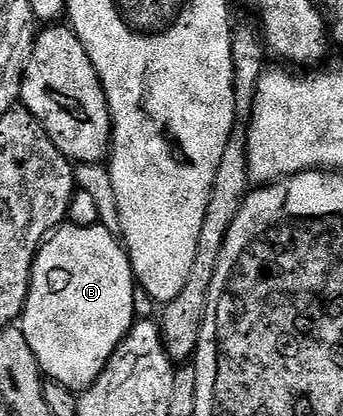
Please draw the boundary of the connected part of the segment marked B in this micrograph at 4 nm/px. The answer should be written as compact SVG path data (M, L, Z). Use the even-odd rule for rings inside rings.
M67 222L56 228L43 241L42 248L39 249L38 254L35 256L35 264L31 267L31 289L27 295L27 301L23 307L23 315L21 317L21 329L25 336L25 341L29 344L29 348L33 350L33 354L36 355L42 375L48 381L72 390L86 390L90 388L98 376L103 373L107 363L111 361L113 353L119 349L119 344L127 337L132 324L136 323L135 292L137 293L137 281L135 279L135 272L131 268L131 257L126 247L121 243L120 237L114 231L107 229L102 223L97 223L93 226L77 226Z

